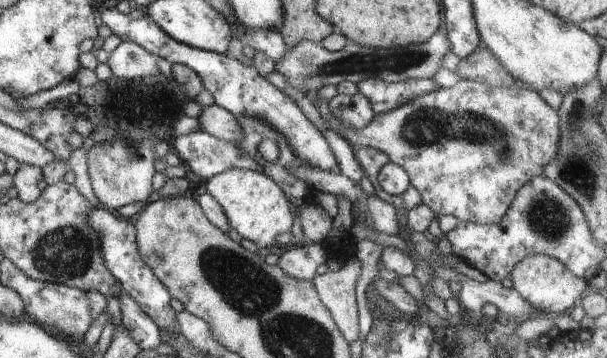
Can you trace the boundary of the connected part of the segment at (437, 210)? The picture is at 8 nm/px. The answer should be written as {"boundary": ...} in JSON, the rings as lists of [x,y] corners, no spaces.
{"boundary":[[[460,79],[458,84],[453,87],[440,87],[436,92],[428,92],[428,94],[422,94],[422,96],[418,96],[418,98],[412,98],[410,102],[406,102],[406,104],[394,108],[392,112],[375,114],[370,124],[368,124],[366,128],[360,128],[360,130],[354,130],[354,128],[350,128],[350,126],[348,126],[348,128],[342,126],[342,122],[330,114],[330,102],[328,102],[328,100],[320,101],[315,99],[314,101],[312,100],[312,102],[314,102],[314,106],[316,106],[316,109],[320,112],[324,120],[324,126],[328,126],[330,130],[334,130],[334,132],[340,134],[353,150],[356,147],[371,147],[372,149],[380,150],[380,152],[386,154],[390,163],[404,168],[410,177],[410,186],[420,192],[422,203],[426,204],[438,217],[452,215],[458,218],[459,221],[479,225],[498,225],[507,215],[517,190],[522,188],[527,182],[530,182],[531,178],[541,174],[542,169],[555,157],[556,151],[558,151],[557,148],[559,147],[560,117],[558,111],[555,108],[550,108],[550,104],[544,102],[537,91],[521,83],[493,87],[486,83]]]}

